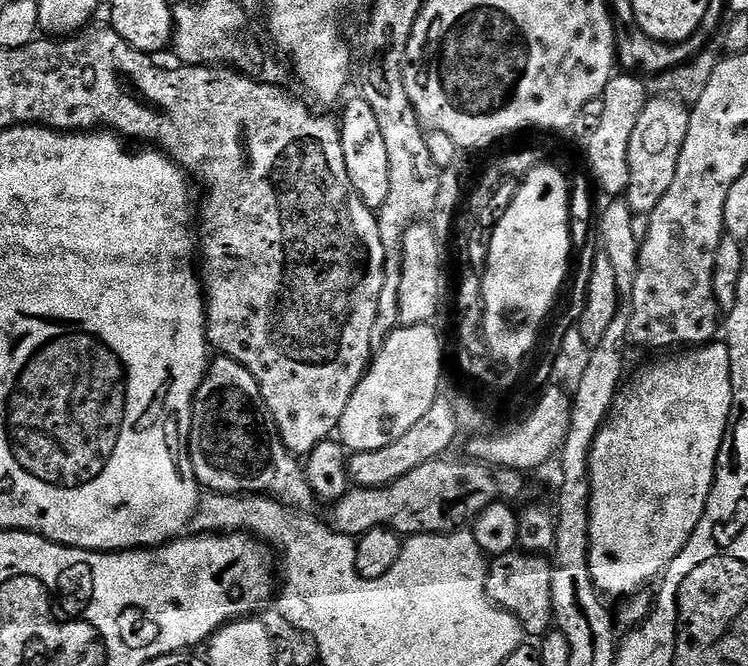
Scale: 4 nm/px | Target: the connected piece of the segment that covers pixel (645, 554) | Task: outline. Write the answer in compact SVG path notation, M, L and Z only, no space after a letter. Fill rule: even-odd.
M713 342L688 350L685 356L672 354L669 360L660 360L657 364L648 364L632 381L619 389L619 393L609 409L599 432L592 442L591 452L588 456L588 482L591 496L588 500L588 570L595 587L605 597L624 596L631 597L643 584L663 573L668 563L684 548L685 542L694 534L698 522L704 513L708 495L712 489L712 480L716 477L716 459L718 450L724 441L728 429L728 419L732 413L732 375L730 374L730 354L727 343Z

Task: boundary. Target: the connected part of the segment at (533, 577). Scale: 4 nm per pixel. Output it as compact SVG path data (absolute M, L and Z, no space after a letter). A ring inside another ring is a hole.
M513 550L497 556L488 564L486 590L488 598L497 608L511 612L519 619L527 637L541 639L546 636L554 622L549 589L549 573L539 555L525 555Z

